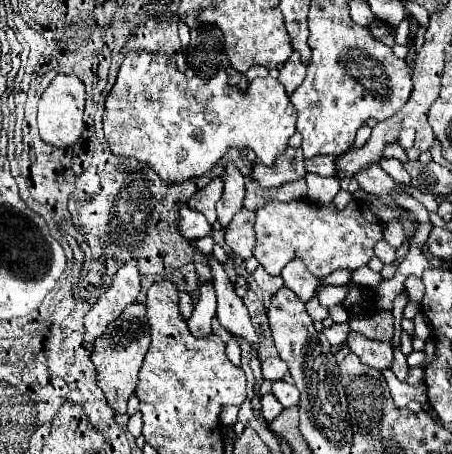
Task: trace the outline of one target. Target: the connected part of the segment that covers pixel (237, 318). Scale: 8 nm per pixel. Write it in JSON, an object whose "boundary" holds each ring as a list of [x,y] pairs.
{"boundary":[[[206,235],[206,237],[202,237],[202,239],[196,239],[196,247],[198,247],[204,255],[208,255],[208,265],[210,265],[210,269],[212,269],[212,283],[214,283],[214,289],[216,289],[216,295],[218,295],[218,311],[216,311],[216,317],[218,317],[220,325],[222,325],[228,333],[232,333],[234,337],[242,337],[242,339],[246,339],[246,341],[250,343],[250,367],[252,367],[252,373],[254,373],[252,411],[256,413],[258,419],[264,419],[264,417],[260,415],[260,385],[262,385],[262,381],[264,381],[264,379],[262,379],[260,359],[258,359],[258,345],[260,345],[260,341],[258,341],[258,335],[256,335],[256,331],[254,331],[254,327],[252,327],[250,313],[248,313],[246,305],[244,305],[242,299],[236,295],[236,291],[234,291],[234,287],[232,287],[232,283],[230,283],[224,267],[212,257],[212,245],[214,245],[214,237],[212,237],[212,235]]]}

